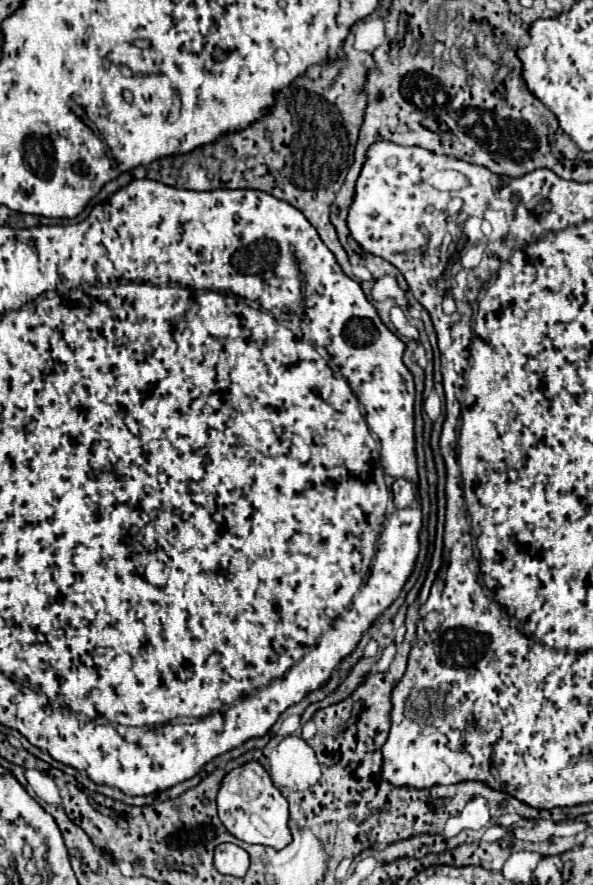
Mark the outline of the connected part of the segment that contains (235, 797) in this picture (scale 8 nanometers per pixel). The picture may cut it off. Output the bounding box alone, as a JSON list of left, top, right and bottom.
[216,760,292,850]

